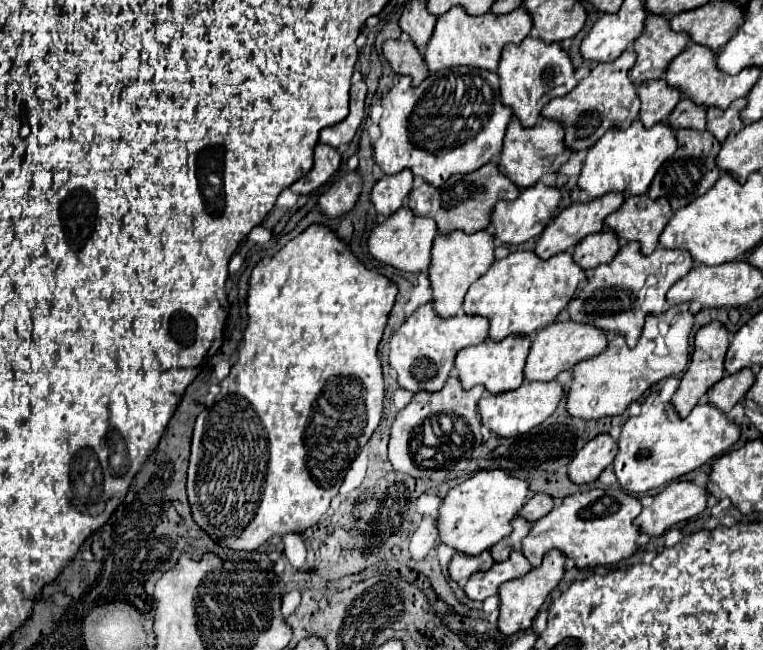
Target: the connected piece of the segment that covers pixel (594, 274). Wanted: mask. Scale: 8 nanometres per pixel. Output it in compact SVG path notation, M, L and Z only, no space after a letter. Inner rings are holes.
M628 242L620 248L620 252L610 264L602 264L590 272L588 284L584 284L578 296L574 296L574 300L568 304L570 318L574 322L594 324L604 332L620 332L626 336L630 348L634 348L642 334L646 316L650 312L660 314L666 310L666 292L680 278L684 278L692 270L692 266L694 260L686 250L656 248L652 254L646 256L640 252L640 242ZM650 276L654 276L652 284L646 282ZM592 302L596 312L592 312Z

